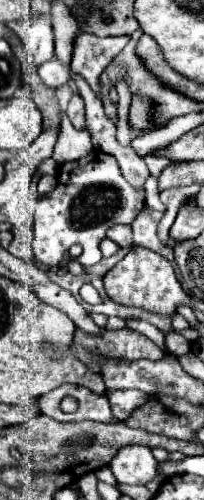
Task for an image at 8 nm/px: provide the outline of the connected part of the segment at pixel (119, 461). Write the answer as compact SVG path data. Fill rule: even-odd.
M128 444L118 450L110 462L110 470L118 484L148 484L156 474L158 462L148 446Z

